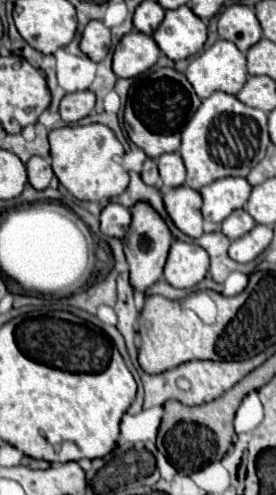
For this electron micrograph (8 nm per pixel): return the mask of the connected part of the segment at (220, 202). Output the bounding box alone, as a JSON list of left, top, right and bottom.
[198,176,252,224]

